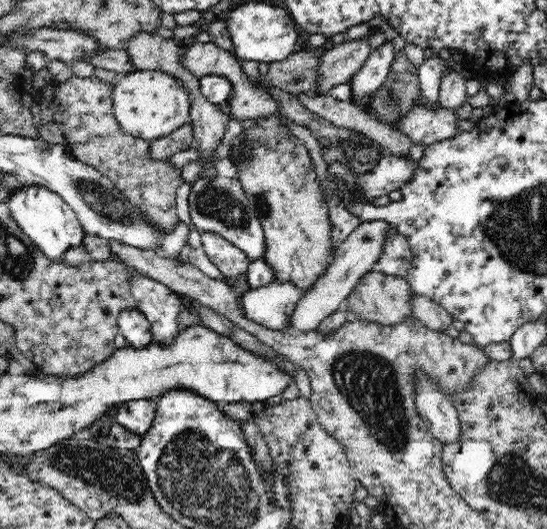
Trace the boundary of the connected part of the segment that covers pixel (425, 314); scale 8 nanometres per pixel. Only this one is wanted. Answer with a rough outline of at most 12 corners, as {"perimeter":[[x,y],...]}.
{"perimeter":[[414,293],[413,317],[445,332],[454,318],[436,301]]}

